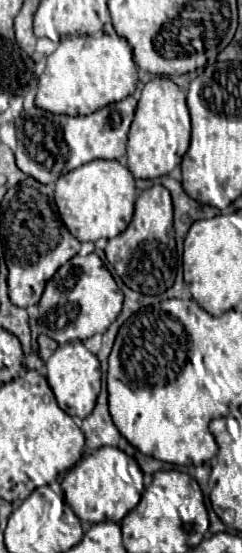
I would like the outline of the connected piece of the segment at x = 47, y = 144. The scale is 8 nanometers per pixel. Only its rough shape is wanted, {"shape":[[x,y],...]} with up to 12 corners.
{"shape":[[136,99],[16,119],[16,165],[54,183],[126,155]]}

